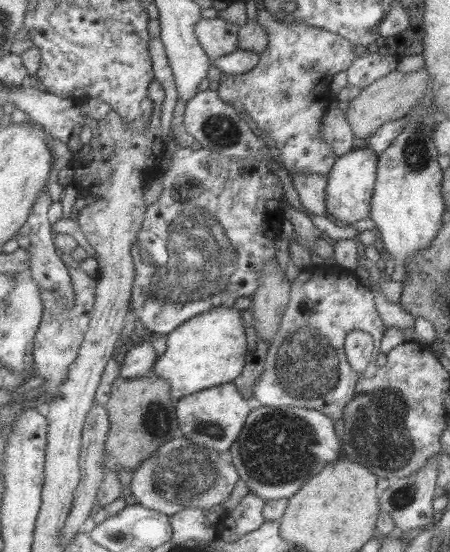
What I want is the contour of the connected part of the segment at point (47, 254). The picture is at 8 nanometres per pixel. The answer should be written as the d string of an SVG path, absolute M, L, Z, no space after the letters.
M48 187L43 190L43 194L39 196L34 211L30 215L27 224L18 234L19 243L23 250L27 250L33 258L33 266L30 269L39 286L45 290L55 290L55 292L63 292L63 304L71 310L71 306L75 306L75 285L73 285L73 275L71 268L63 262L63 258L57 254L57 245L55 242L55 234L53 234L53 224L51 224L50 212L53 206L53 198L48 192Z

